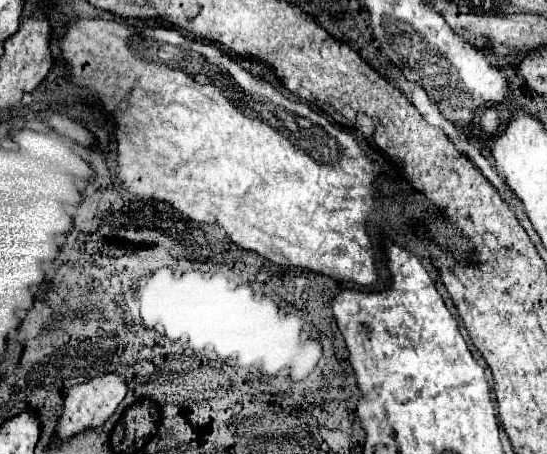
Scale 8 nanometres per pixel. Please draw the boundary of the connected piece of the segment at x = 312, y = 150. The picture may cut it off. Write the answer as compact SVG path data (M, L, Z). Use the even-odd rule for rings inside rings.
M77 20L63 34L61 52L73 70L73 82L97 90L105 108L117 120L117 152L119 152L117 176L121 178L123 186L129 192L135 192L145 198L165 200L173 208L177 208L183 216L187 216L189 220L203 222L203 224L217 222L229 234L229 238L233 242L237 242L245 250L253 250L253 252L265 256L267 260L271 260L275 264L301 266L301 268L307 268L313 272L331 276L335 280L357 282L359 286L373 286L377 282L379 276L375 270L373 246L371 246L371 238L365 228L367 216L375 206L371 180L375 176L377 166L373 166L365 158L353 132L337 126L327 114L311 110L309 104L285 98L269 82L265 82L259 76L249 74L249 70L245 70L235 58L231 58L219 46L205 42L205 40L195 40L191 36L183 36L177 30L141 28L141 26L131 26L127 22L109 22L109 20ZM231 80L237 86L235 90L231 88Z

